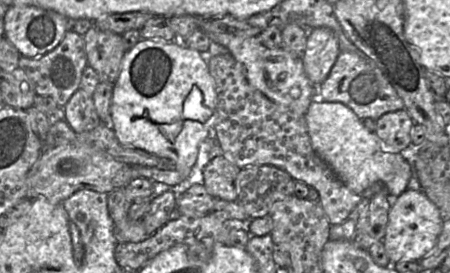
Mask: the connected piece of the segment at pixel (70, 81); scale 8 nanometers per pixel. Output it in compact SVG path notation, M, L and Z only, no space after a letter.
M66 31L61 43L42 57L21 56L19 60L19 68L32 81L36 94L53 98L59 107L64 107L80 88L82 73L87 65L84 38L73 31Z

